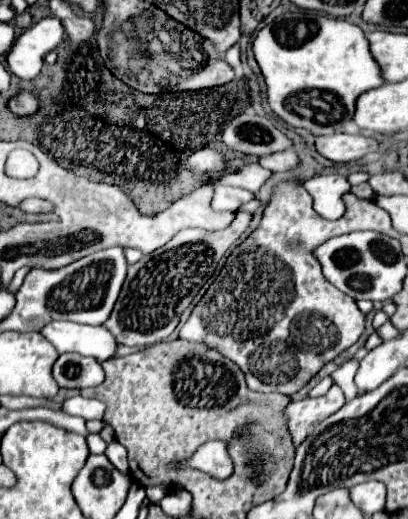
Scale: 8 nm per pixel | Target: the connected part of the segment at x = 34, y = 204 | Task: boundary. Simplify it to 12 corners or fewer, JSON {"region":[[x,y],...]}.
{"region":[[26,199],[20,209],[26,213],[52,213],[54,205],[44,199]]}

